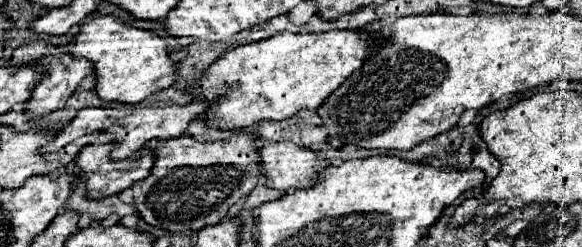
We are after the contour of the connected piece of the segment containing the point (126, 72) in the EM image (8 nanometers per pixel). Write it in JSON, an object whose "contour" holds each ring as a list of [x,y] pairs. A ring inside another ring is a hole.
{"contour":[[[99,16],[85,22],[69,48],[69,54],[93,62],[97,80],[95,92],[107,102],[143,102],[153,92],[169,88],[177,76],[177,66],[171,62],[163,38],[155,36],[155,32],[123,24],[115,16]]]}

